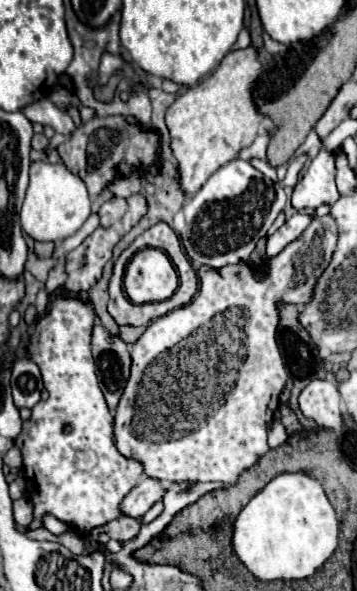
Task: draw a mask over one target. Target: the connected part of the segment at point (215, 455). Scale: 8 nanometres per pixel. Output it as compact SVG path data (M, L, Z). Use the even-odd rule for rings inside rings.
M325 215L325 217L313 217L311 225L307 227L307 231L293 243L289 243L275 259L269 259L265 263L265 271L267 275L263 275L257 269L249 269L245 263L239 265L227 265L221 269L211 269L205 273L199 273L199 293L193 297L191 303L177 307L173 311L169 311L167 315L155 319L147 331L137 339L137 343L131 347L131 377L127 381L127 387L123 391L123 397L115 409L115 447L117 451L127 457L127 459L137 459L145 471L147 477L151 479L159 479L159 481L171 481L171 483L179 483L179 481L219 481L219 483L235 483L237 477L251 465L257 463L257 459L269 451L267 447L267 429L273 421L275 411L279 409L279 397L283 391L283 385L289 377L289 371L285 367L285 361L281 357L275 333L277 333L277 325L279 325L279 315L277 315L277 303L285 301L285 303L307 303L311 297L311 289L317 281L317 277L323 273L323 269L329 265L331 261L331 253L335 249L335 241L337 241L337 227L335 221Z

